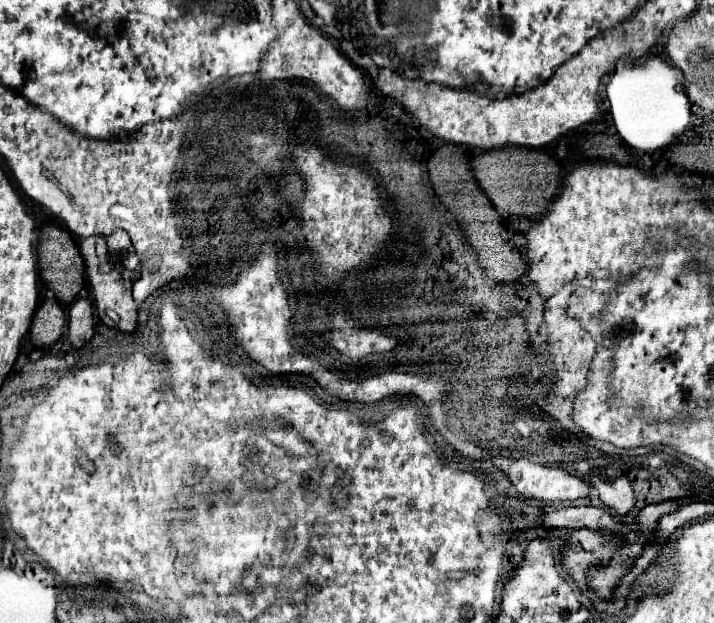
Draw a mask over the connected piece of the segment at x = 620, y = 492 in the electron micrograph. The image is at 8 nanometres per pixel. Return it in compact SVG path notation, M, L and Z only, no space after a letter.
M628 477L610 479L608 483L596 485L596 489L598 489L598 497L604 503L604 507L614 509L618 515L626 515L636 505L634 491L632 491Z

